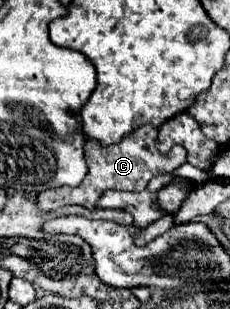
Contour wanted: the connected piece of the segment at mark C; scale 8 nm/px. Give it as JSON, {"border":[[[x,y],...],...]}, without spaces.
{"border":[[[140,125],[134,129],[134,133],[126,135],[120,143],[114,145],[100,145],[100,141],[86,139],[84,143],[84,155],[88,163],[88,175],[78,187],[58,187],[50,191],[42,191],[36,197],[36,207],[40,211],[56,211],[66,205],[82,205],[88,209],[94,209],[98,197],[108,191],[108,189],[118,189],[118,191],[144,191],[148,181],[158,175],[172,173],[187,161],[187,151],[179,145],[177,155],[162,155],[156,149],[156,137],[158,137],[158,127],[154,125]]]}

